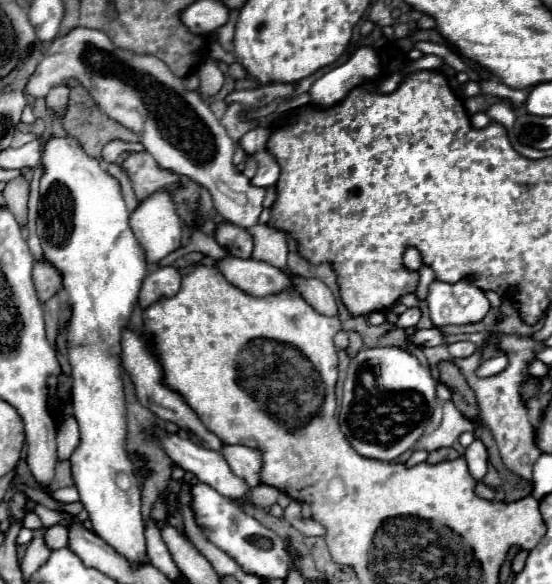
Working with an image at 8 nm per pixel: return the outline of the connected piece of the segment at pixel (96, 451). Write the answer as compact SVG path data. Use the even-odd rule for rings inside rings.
M71 134L67 136L49 136L45 142L43 142L43 156L41 156L41 168L43 168L43 174L41 174L41 180L39 180L39 194L41 194L41 200L39 200L39 216L37 216L37 236L41 240L41 248L43 248L43 254L47 258L47 262L51 262L59 272L61 272L61 278L63 278L63 290L67 292L67 308L71 310L71 318L65 326L65 340L67 340L67 356L69 356L69 364L71 364L71 376L73 376L73 416L79 424L79 446L75 448L75 452L71 454L69 462L71 462L71 476L73 476L73 482L75 482L75 488L79 492L79 500L81 504L85 506L85 510L89 512L89 520L91 520L91 526L93 526L93 532L105 540L111 548L115 548L121 556L125 556L131 564L141 564L147 560L147 552L145 552L145 526L143 526L143 518L141 518L141 494L139 494L139 482L137 482L137 476L133 472L133 460L131 456L127 454L127 448L125 448L125 440L127 440L127 418L125 418L125 394L123 394L123 382L121 382L121 334L123 330L129 326L129 318L131 318L131 312L137 304L137 294L141 290L141 282L143 278L147 276L147 258L143 254L143 248L139 246L131 226L129 226L129 210L125 206L125 200L123 200L123 194L121 194L121 186L119 182L107 172L107 168L93 156L89 156L83 148L83 144L73 138ZM117 472L125 472L129 478L131 478L131 486L127 490L121 490L115 482L117 478Z

